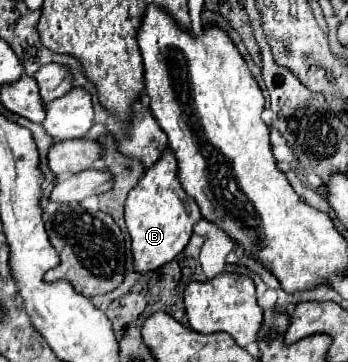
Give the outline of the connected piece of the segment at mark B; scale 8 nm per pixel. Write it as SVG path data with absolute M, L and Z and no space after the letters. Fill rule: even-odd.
M166 147L160 159L144 173L138 185L126 199L126 227L132 235L132 253L136 271L154 271L172 261L190 241L192 227L202 219L196 201L184 193L178 179L178 161L170 147Z

